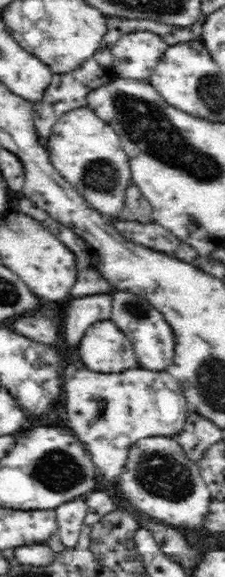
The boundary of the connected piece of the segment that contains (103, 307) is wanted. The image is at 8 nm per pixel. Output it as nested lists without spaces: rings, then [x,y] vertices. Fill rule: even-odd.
[[[86,295],[71,299],[65,311],[63,343],[79,345],[85,332],[97,321],[111,320],[113,299],[110,295]]]

